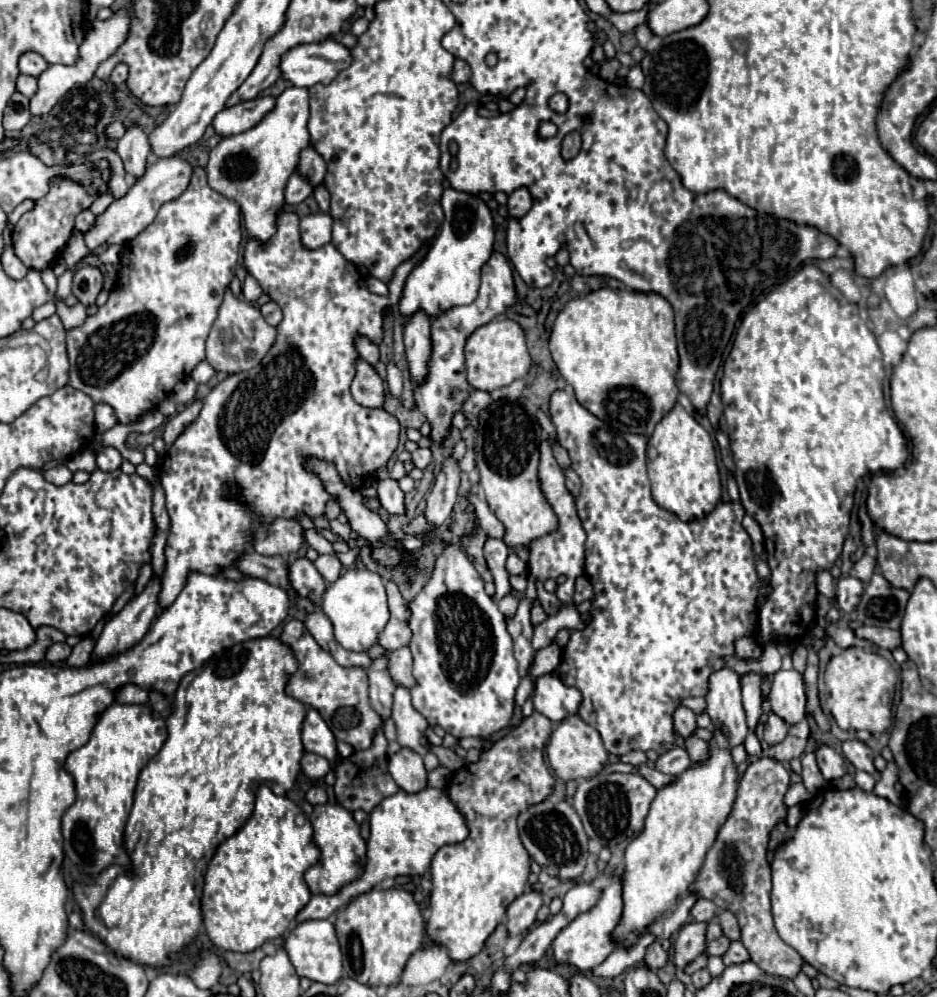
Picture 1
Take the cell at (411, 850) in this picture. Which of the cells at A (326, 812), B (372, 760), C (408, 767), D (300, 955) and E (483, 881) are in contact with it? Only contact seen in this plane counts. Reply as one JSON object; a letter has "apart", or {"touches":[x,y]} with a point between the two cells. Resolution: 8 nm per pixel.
{"A":{"touches":[351,880]},"B":{"touches":[382,800]},"C":{"touches":[412,792]},"D":{"touches":[314,919]},"E":{"touches":[463,817]}}

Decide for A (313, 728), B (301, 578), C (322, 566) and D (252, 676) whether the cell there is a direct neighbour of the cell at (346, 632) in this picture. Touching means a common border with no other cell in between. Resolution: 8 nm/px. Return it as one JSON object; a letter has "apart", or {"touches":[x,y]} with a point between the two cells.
{"A":"apart","B":{"touches":[322,594]},"C":{"touches":[336,579]},"D":"apart"}

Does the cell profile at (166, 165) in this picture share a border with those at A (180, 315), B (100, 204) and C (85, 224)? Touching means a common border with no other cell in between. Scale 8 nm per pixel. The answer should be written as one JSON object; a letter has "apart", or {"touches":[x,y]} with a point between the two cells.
{"A":{"touches":[160,207]},"B":{"touches":[106,209]},"C":{"touches":[92,225]}}

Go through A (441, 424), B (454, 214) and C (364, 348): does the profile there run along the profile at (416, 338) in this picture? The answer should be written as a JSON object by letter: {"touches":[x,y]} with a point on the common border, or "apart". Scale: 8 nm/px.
{"A":{"touches":[430,355]},"B":{"touches":[422,312]},"C":"apart"}

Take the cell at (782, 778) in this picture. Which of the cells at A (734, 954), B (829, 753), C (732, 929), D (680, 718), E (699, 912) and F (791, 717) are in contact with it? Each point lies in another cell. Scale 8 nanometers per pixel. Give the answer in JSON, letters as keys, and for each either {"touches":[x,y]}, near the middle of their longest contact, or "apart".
{"A":{"touches":[745,948]},"B":"apart","C":{"touches":[736,918]},"D":"apart","E":{"touches":[711,900]},"F":"apart"}

